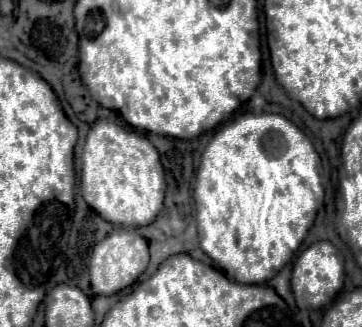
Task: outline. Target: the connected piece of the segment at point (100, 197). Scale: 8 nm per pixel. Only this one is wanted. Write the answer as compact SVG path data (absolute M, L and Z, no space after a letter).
M99 119L89 129L81 159L81 195L91 209L109 223L153 223L163 207L167 183L159 151L143 133Z

